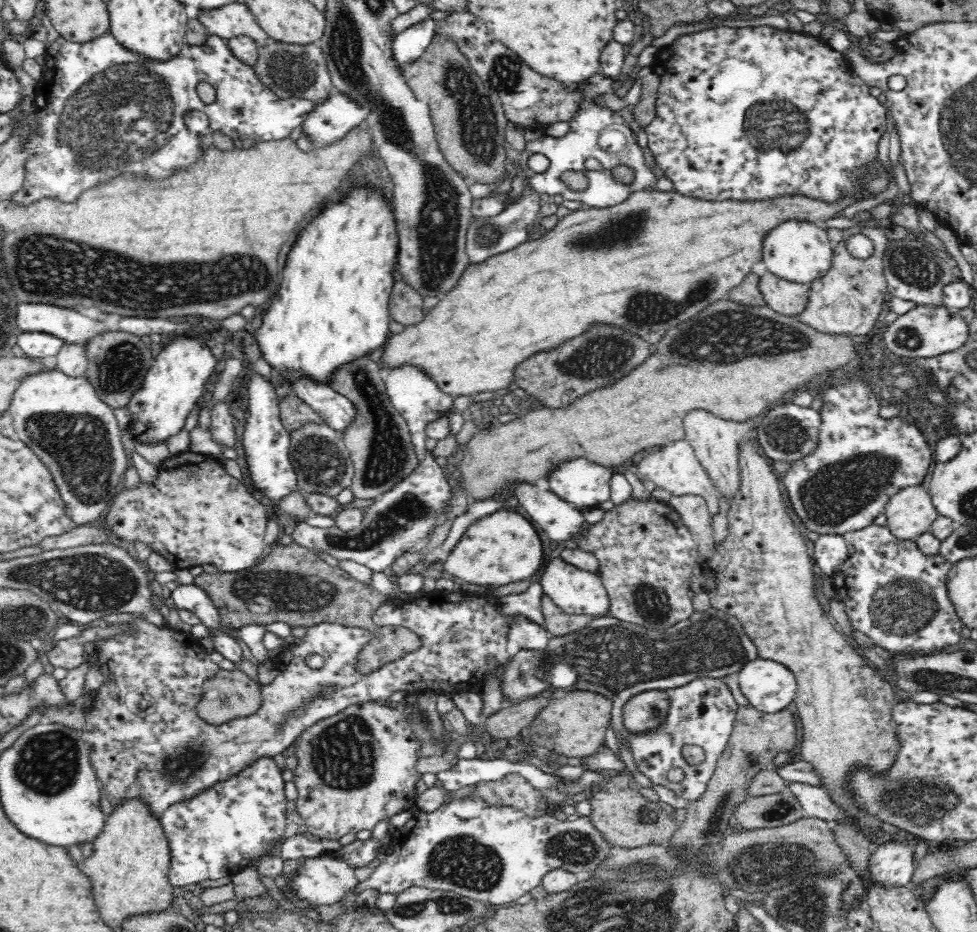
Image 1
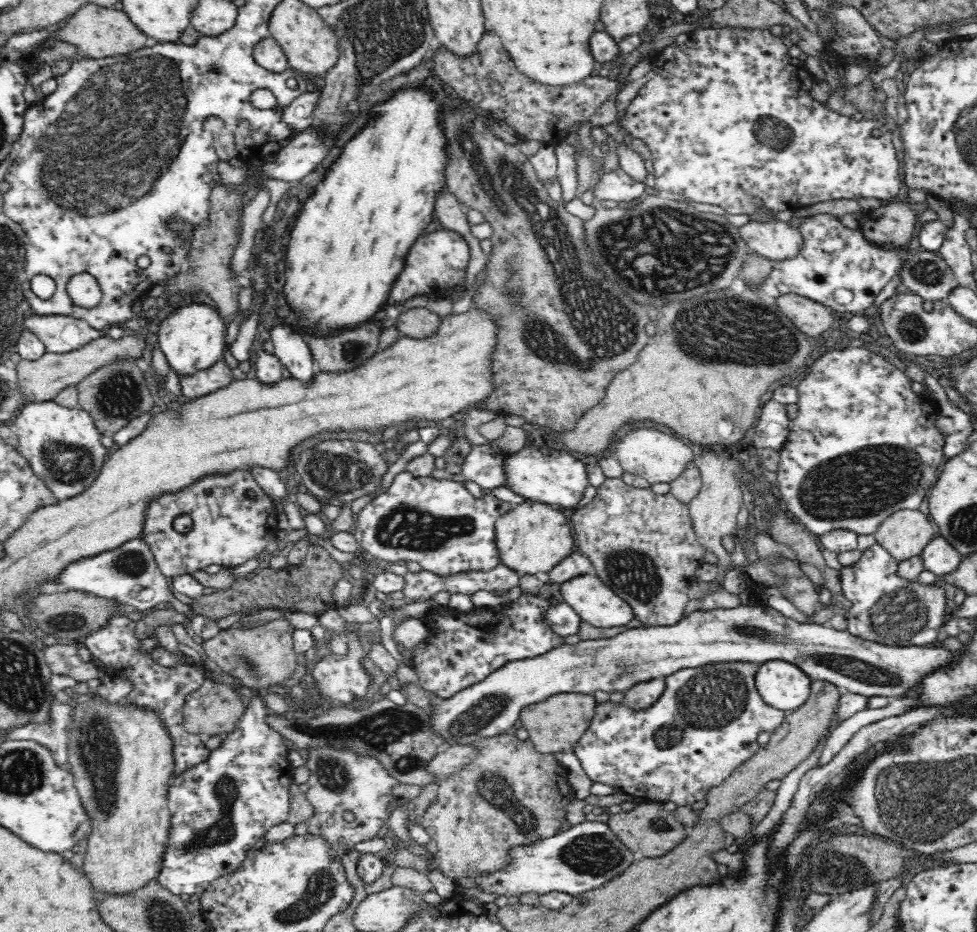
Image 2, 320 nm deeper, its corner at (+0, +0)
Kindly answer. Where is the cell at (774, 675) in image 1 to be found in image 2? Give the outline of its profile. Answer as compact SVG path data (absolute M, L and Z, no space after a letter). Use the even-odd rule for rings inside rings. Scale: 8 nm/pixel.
M770 660L760 664L755 681L766 704L791 712L808 700L813 679L789 661Z

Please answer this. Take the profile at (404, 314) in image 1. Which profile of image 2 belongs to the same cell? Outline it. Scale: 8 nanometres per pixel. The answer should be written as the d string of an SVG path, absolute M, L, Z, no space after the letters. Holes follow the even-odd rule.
M411 308L400 314L396 329L403 336L422 340L438 331L441 322L442 318L427 308Z

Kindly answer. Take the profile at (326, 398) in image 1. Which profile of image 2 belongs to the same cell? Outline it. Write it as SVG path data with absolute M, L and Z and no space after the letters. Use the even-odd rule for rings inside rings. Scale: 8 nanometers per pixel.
M280 324L269 332L274 344L274 355L279 358L287 375L302 382L310 382L314 376L313 354L308 343L295 326Z

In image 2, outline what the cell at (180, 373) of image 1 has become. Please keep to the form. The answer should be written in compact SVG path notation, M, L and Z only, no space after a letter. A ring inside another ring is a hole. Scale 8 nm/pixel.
M202 299L190 304L182 304L166 315L153 340L157 342L157 346L160 346L169 365L179 376L194 374L212 366L222 356L228 356L228 344L225 341L227 329L223 319L212 303L204 303Z

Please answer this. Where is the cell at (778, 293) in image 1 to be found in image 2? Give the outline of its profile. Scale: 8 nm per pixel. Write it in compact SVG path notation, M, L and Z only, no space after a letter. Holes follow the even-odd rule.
M787 294L779 296L776 302L782 313L808 338L820 336L832 326L834 316L831 314L831 309L814 300Z

